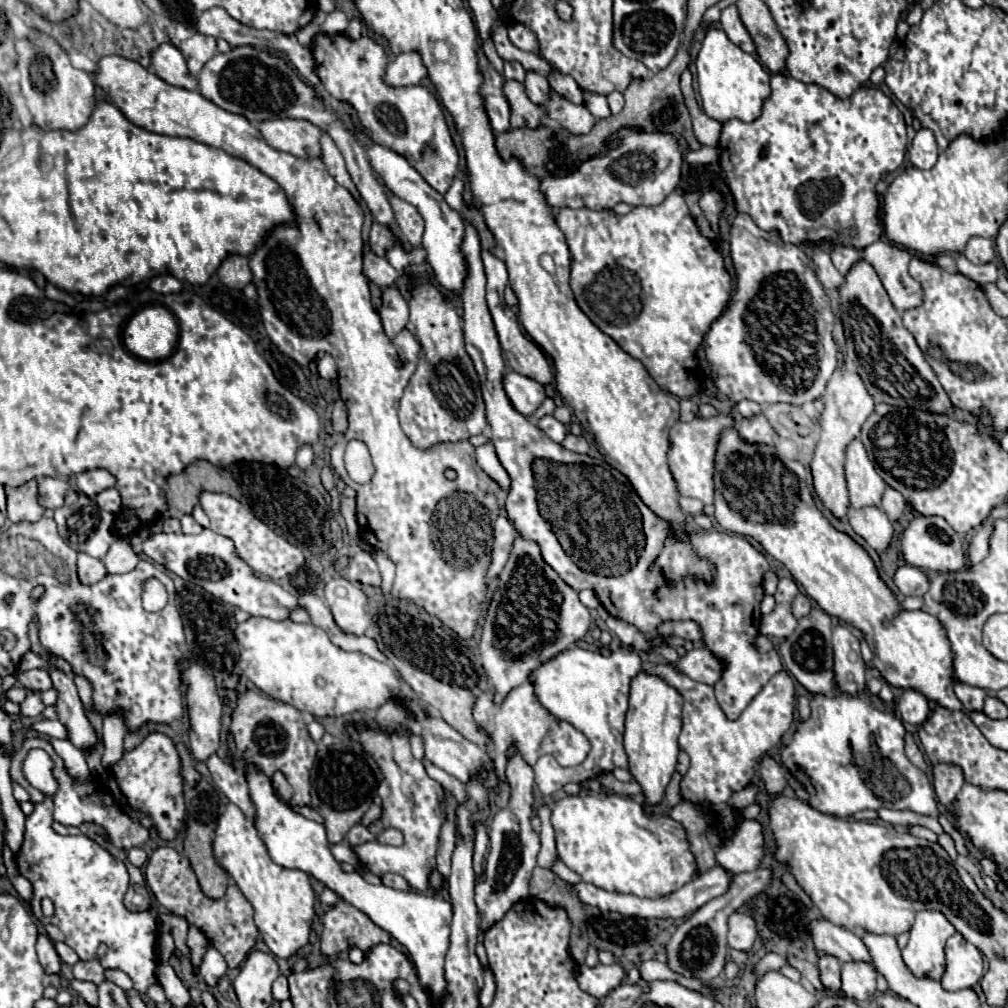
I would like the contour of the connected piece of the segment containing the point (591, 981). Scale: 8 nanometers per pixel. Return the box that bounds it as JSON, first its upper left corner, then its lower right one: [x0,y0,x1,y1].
[577,964,625,998]

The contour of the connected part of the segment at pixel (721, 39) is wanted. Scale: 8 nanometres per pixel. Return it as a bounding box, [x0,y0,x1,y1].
[695,26,771,124]

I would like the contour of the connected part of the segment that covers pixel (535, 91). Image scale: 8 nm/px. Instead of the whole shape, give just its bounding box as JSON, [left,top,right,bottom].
[523,72,553,104]

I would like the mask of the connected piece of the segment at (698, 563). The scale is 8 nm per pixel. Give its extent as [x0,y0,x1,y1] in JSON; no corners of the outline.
[653,536,715,582]

